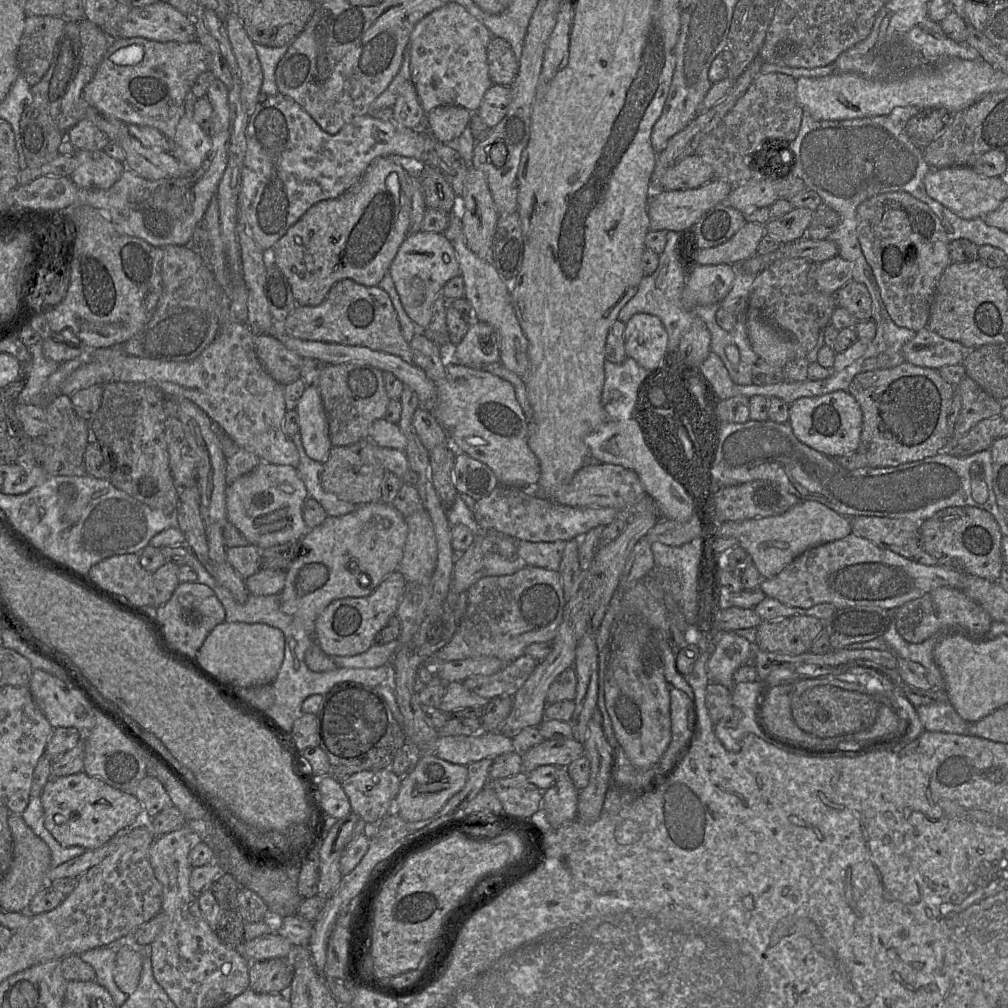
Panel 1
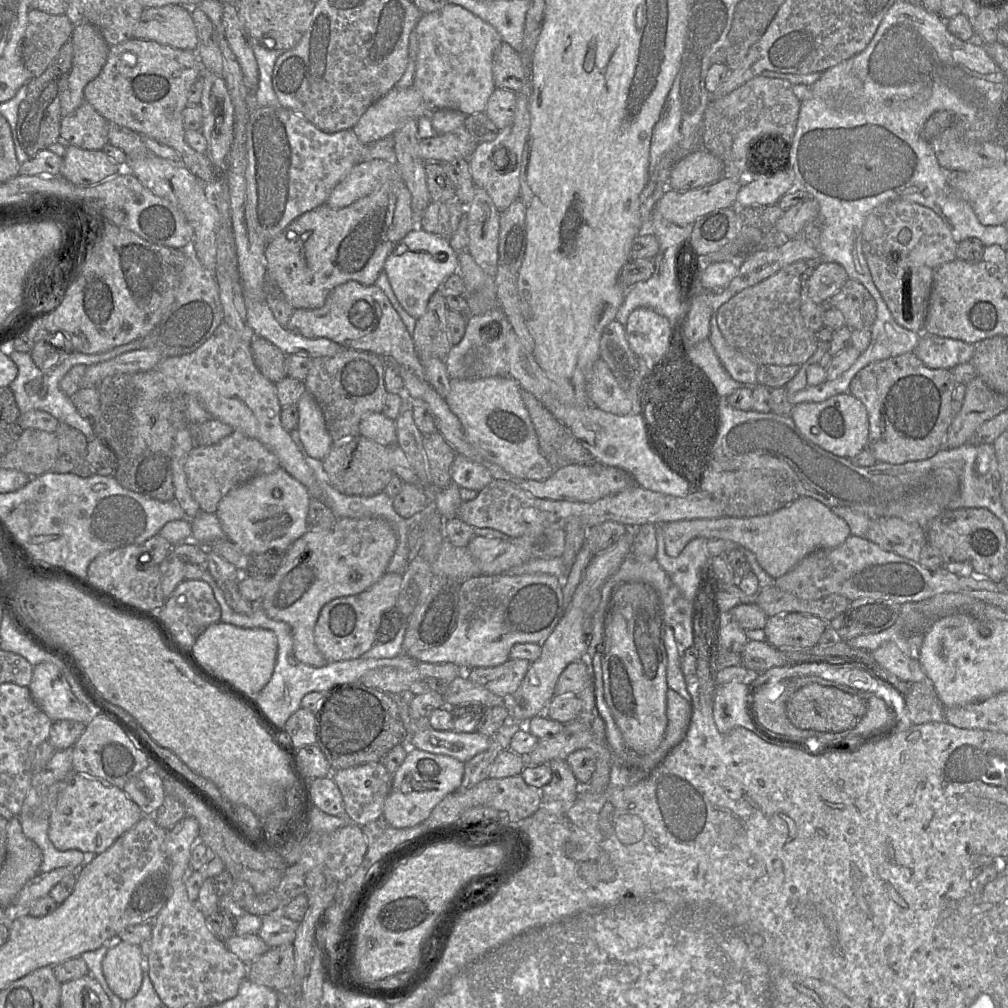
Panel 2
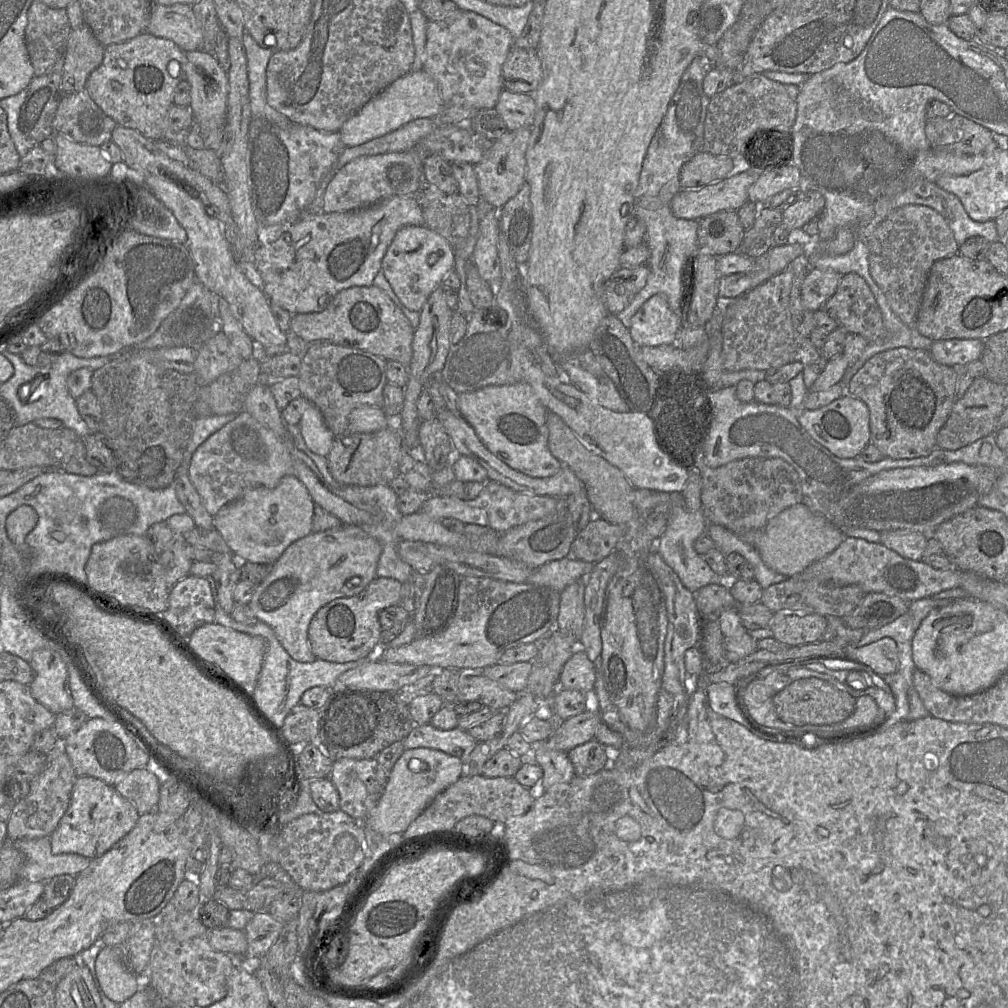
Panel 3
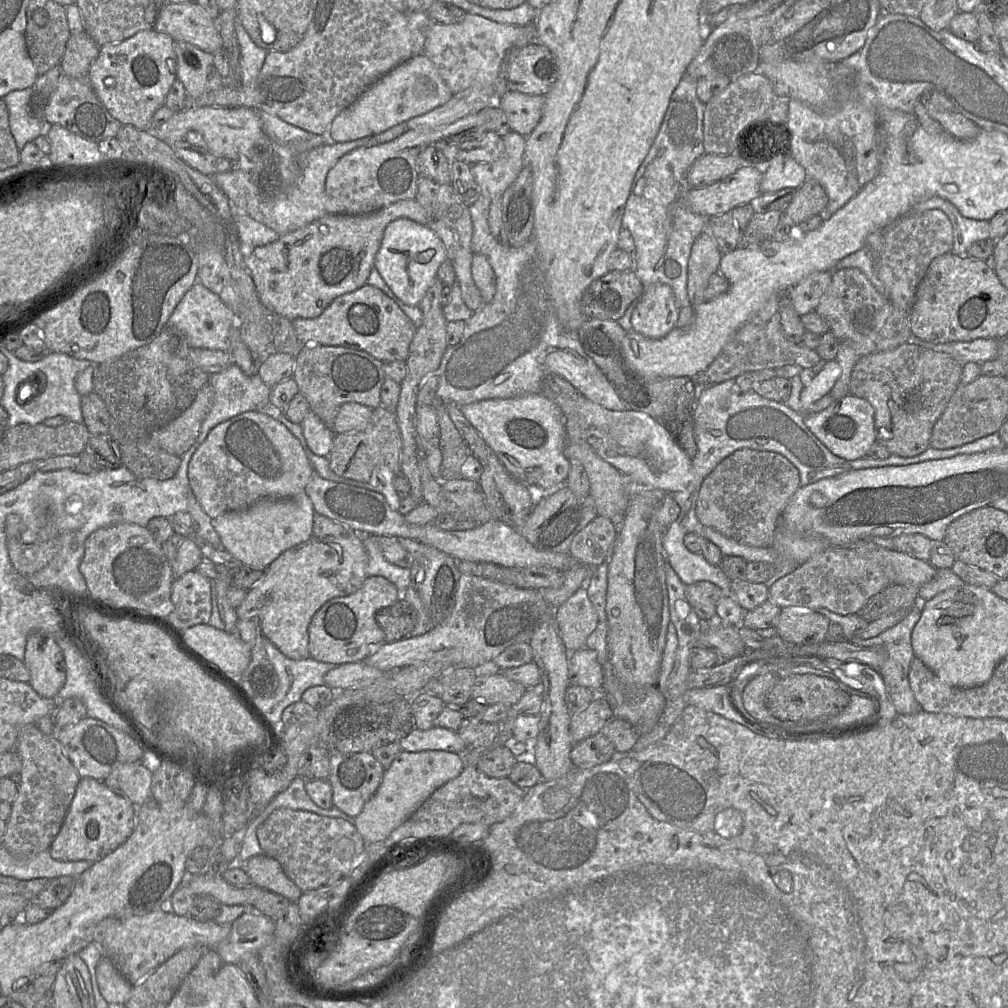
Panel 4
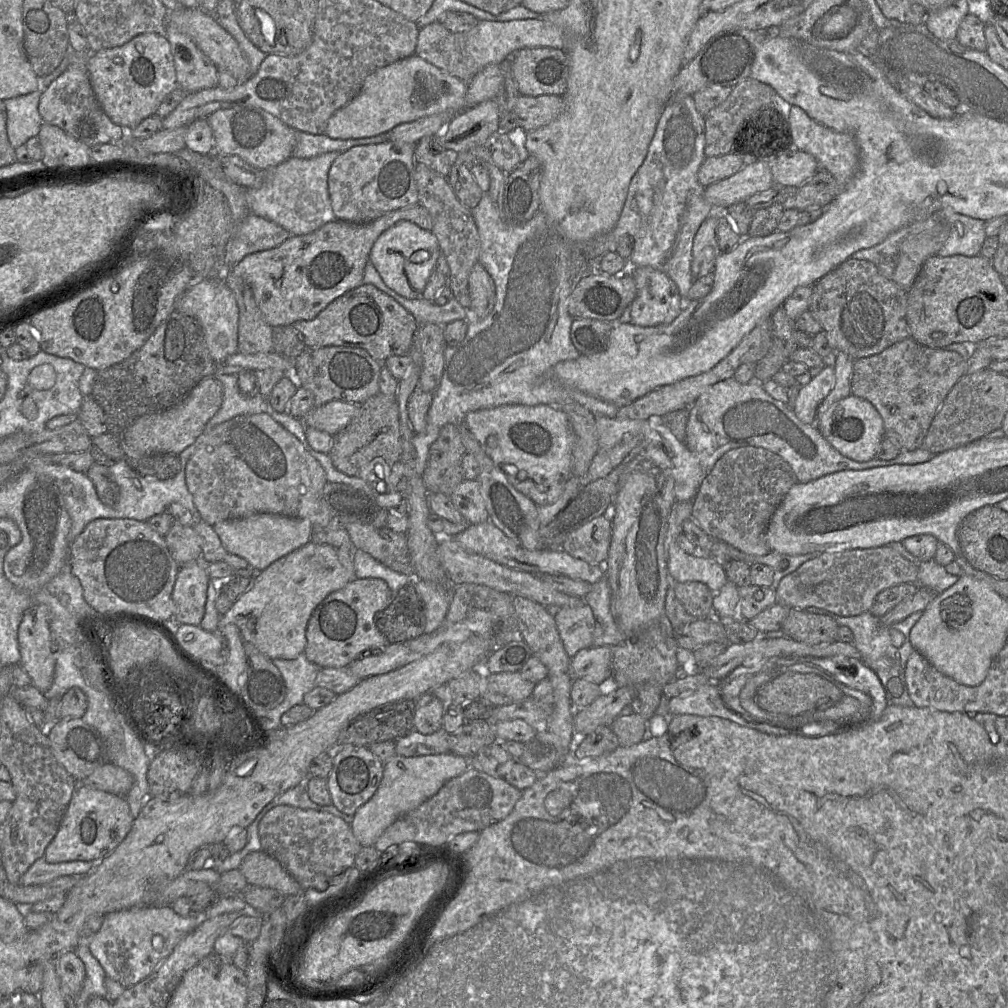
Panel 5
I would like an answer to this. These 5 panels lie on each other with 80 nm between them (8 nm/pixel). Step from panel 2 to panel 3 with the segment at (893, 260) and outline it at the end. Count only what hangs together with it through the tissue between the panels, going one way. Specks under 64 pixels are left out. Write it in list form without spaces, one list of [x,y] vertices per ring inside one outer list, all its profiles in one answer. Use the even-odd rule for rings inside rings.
[[[903,205],[892,210],[869,240],[869,269],[886,296],[892,311],[908,326],[914,326],[932,265],[959,252],[947,221],[925,205]]]

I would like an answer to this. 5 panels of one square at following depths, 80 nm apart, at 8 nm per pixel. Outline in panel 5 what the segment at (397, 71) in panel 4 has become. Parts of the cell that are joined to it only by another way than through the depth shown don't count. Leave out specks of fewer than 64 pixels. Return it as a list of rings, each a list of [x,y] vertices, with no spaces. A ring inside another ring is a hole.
[[[413,54],[369,74],[359,93],[332,114],[324,134],[333,139],[366,138],[426,116],[441,113],[455,115],[465,110],[467,84]]]

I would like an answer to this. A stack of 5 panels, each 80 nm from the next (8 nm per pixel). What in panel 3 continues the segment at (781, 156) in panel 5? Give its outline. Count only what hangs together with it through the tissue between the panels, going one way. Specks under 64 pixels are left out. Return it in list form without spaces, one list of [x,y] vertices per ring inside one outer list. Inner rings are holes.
[[[793,163],[771,168],[757,175],[748,189],[748,201],[764,205],[775,194],[797,189],[800,183],[800,171]]]

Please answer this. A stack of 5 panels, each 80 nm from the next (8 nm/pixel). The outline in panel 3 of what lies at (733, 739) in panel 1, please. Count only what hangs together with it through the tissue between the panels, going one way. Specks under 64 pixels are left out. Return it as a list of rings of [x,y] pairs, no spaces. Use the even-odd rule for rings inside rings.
[[[707,683],[706,694],[711,709],[717,714],[734,720],[744,726],[747,730],[759,737],[758,724],[752,725],[747,721],[747,710],[743,710],[742,704],[738,702],[736,696],[736,686],[730,683]]]

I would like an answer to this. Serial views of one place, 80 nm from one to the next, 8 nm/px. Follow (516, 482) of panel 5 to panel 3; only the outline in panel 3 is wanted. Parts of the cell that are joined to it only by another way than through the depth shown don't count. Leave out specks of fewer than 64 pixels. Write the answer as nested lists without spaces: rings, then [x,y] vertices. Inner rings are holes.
[[[526,382],[490,385],[458,394],[457,408],[486,448],[510,468],[531,477],[547,478],[564,467],[548,447],[548,410]]]

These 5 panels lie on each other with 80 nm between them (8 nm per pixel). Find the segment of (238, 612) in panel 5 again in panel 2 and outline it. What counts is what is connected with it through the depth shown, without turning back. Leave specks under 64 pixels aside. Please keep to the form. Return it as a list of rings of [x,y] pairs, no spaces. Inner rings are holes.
[[[338,518],[329,528],[308,529],[285,553],[284,560],[268,582],[259,603],[272,619],[283,621],[291,628],[294,655],[298,661],[312,667],[323,667],[328,662],[314,641],[314,626],[321,609],[328,602],[345,596],[357,595],[375,584],[385,573],[397,547],[397,537],[391,525],[383,518]]]

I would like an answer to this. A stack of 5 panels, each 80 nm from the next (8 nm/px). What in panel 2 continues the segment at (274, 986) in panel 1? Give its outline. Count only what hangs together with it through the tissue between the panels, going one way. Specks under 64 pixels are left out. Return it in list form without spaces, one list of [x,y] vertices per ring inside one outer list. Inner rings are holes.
[[[293,943],[270,948],[248,966],[248,979],[275,991],[286,990],[292,983],[295,961]]]

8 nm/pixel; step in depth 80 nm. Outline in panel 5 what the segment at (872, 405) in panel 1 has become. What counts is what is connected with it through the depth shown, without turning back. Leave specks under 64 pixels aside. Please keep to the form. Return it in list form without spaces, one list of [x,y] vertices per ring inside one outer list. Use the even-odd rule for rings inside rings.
[[[912,337],[906,338],[879,354],[854,360],[852,394],[869,401],[880,413],[884,438],[897,443],[902,451],[921,448],[931,423],[955,384],[967,374],[967,358],[956,351],[926,347]]]

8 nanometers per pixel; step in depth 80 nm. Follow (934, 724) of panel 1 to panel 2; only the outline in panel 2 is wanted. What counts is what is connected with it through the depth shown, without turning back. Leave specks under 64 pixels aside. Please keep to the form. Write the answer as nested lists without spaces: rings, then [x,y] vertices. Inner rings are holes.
[[[929,680],[913,683],[904,695],[908,716],[913,725],[945,722],[945,706]]]

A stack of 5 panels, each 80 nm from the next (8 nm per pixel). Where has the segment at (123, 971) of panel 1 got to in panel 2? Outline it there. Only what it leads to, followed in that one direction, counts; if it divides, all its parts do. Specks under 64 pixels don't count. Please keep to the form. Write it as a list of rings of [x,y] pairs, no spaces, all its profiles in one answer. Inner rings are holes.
[[[124,941],[109,948],[103,958],[105,979],[113,993],[123,1001],[134,997],[141,987],[142,959],[140,946]]]

